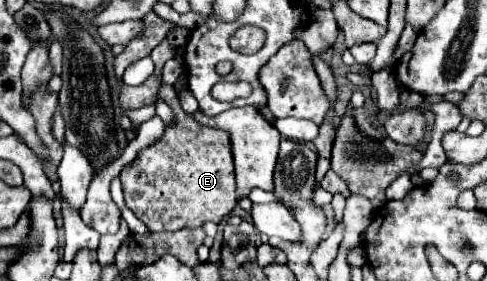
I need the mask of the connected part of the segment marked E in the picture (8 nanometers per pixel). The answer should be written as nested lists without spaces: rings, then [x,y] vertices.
[[[160,85],[158,99],[166,101],[174,109],[176,125],[166,127],[164,137],[154,147],[140,151],[136,161],[120,173],[126,207],[154,233],[202,227],[206,221],[222,223],[236,207],[230,135],[222,129],[206,127],[196,119],[186,117],[172,85]]]

